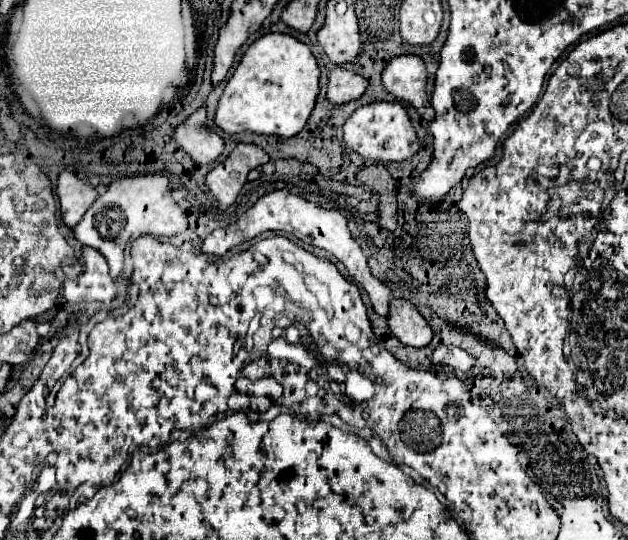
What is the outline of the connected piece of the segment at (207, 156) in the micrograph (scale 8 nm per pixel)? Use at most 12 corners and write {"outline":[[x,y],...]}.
{"outline":[[201,106],[173,132],[173,140],[199,164],[223,152]]}

